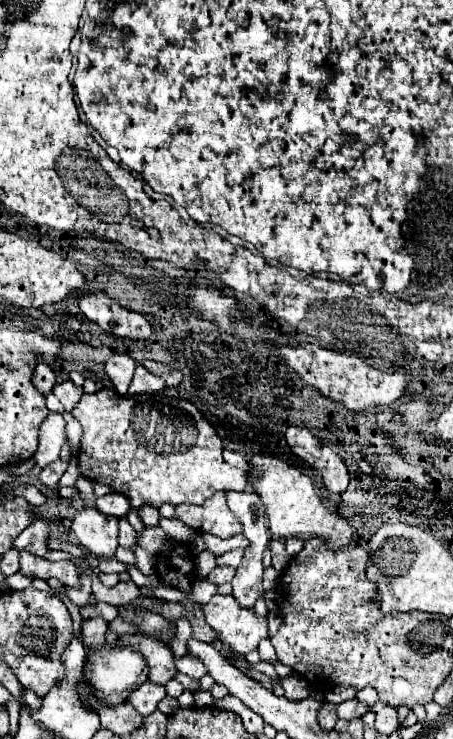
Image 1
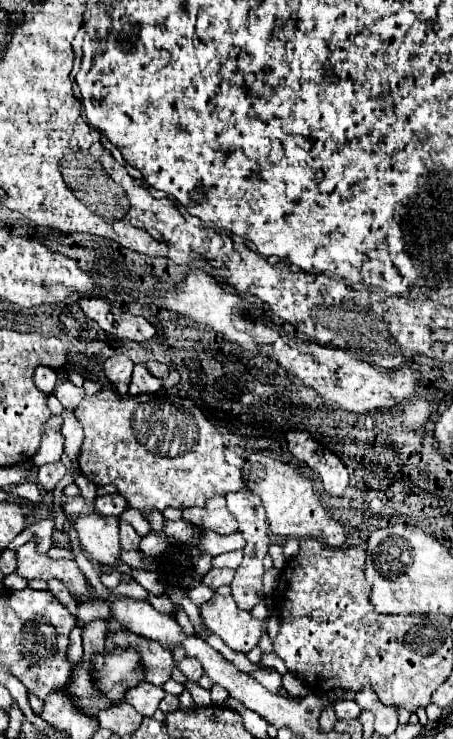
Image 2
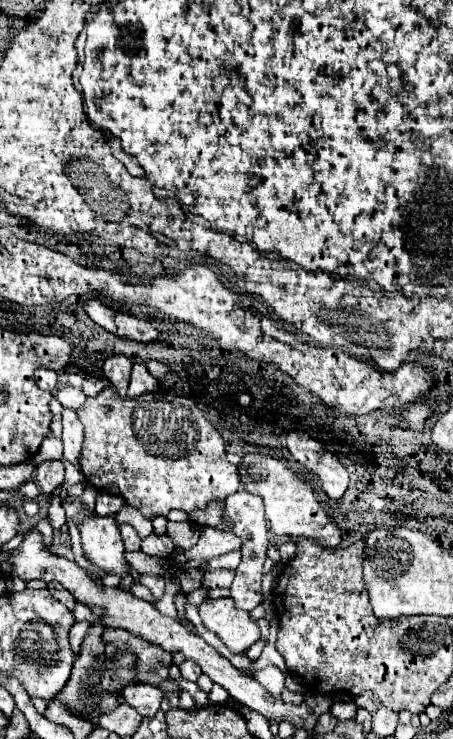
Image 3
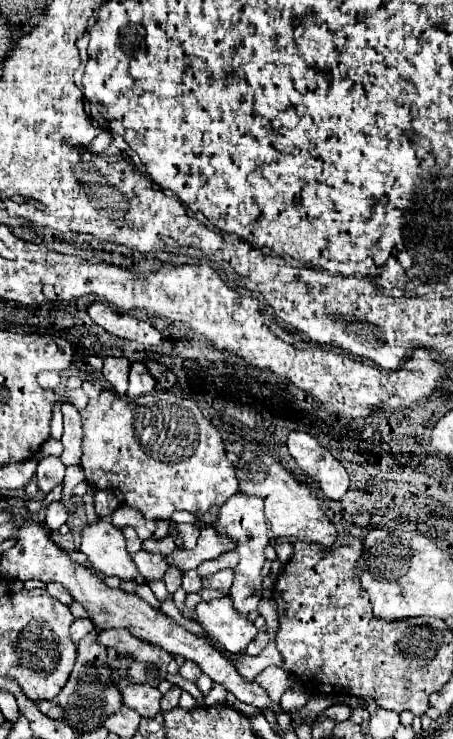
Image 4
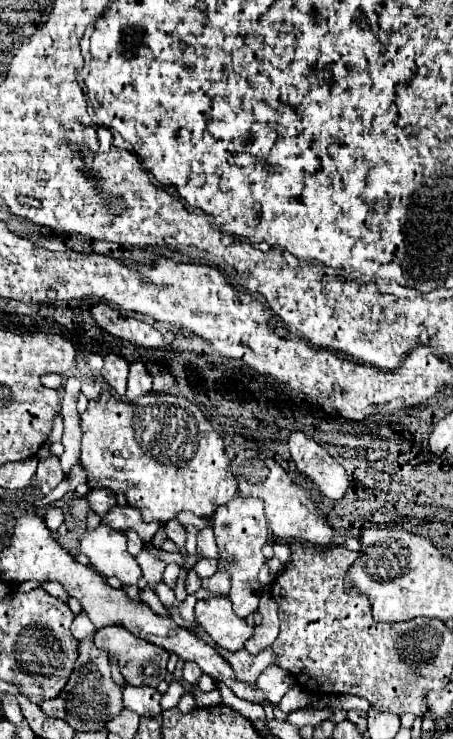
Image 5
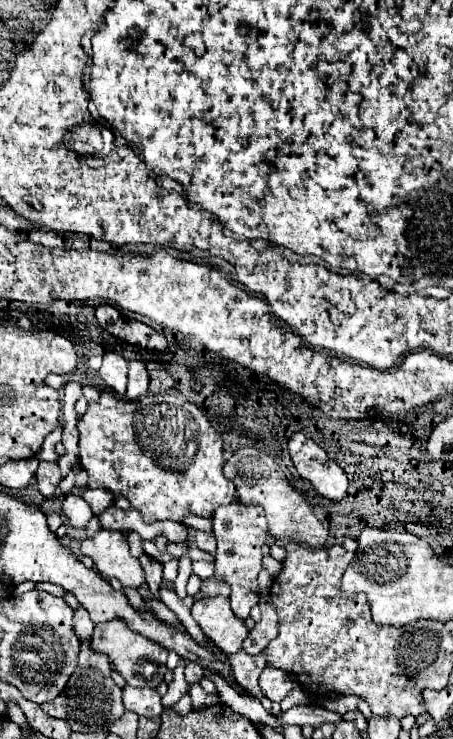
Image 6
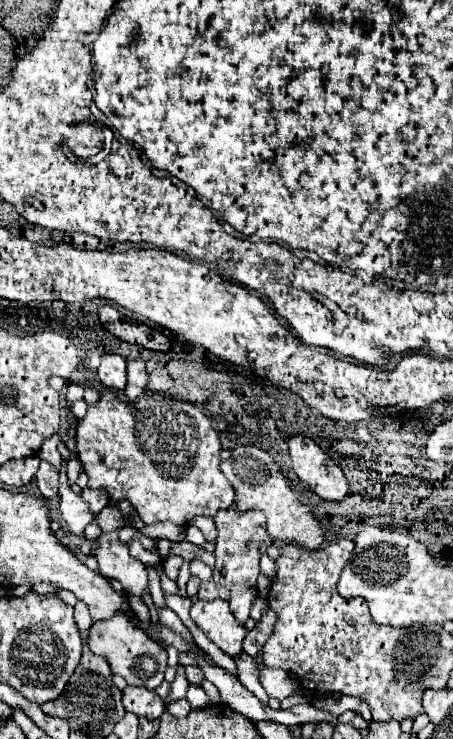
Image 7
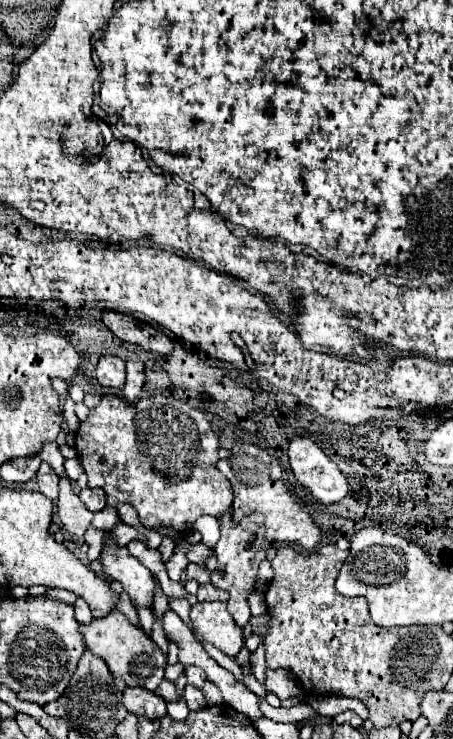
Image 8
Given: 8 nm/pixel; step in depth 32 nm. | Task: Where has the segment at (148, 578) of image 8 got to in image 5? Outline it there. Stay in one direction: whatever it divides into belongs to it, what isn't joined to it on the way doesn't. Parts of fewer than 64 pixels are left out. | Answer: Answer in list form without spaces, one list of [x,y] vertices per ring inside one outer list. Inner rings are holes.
[[[100,522],[94,530],[86,530],[80,540],[80,551],[102,576],[116,576],[122,584],[138,584],[140,566],[126,550],[126,536]]]

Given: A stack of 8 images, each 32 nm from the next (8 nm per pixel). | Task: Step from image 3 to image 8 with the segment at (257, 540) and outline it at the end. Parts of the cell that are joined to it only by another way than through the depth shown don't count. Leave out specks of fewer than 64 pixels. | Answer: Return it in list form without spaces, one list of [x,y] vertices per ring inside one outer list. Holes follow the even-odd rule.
[[[226,512],[226,514],[218,516],[218,522],[220,522],[220,540],[214,548],[218,566],[212,572],[212,584],[216,588],[230,592],[228,612],[232,614],[232,618],[236,620],[238,626],[246,626],[246,622],[250,618],[248,596],[256,590],[256,576],[258,576],[258,570],[252,566],[252,560],[256,556],[256,548],[262,548],[262,544],[264,544],[264,520],[262,520],[262,514],[256,512],[256,514],[244,516],[238,524],[234,524],[232,512]]]

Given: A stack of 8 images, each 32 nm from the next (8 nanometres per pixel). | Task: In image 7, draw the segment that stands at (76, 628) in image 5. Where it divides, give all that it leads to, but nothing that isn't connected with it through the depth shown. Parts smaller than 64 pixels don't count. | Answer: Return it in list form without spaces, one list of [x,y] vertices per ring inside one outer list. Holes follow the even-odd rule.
[[[80,602],[76,604],[76,608],[74,608],[74,620],[76,620],[76,626],[78,626],[78,634],[82,638],[86,638],[86,632],[92,626],[92,618],[90,618],[90,612],[88,612],[86,604],[80,604]]]

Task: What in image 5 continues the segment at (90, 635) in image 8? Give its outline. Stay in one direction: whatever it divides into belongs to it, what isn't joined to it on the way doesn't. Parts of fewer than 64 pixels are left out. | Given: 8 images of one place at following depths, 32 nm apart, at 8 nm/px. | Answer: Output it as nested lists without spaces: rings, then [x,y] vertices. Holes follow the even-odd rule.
[[[106,626],[96,630],[94,642],[98,648],[104,648],[106,652],[114,652],[118,658],[118,668],[124,676],[124,680],[132,686],[158,686],[166,676],[166,664],[168,664],[168,652],[164,648],[158,648],[142,638],[136,638],[132,632],[126,632],[122,626]]]

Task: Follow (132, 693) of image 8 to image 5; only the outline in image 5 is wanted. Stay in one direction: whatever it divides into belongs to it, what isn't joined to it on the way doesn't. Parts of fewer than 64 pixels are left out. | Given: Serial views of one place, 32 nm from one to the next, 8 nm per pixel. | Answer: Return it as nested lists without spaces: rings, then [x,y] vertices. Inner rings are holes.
[[[126,684],[122,688],[122,694],[124,694],[124,706],[128,710],[138,712],[140,716],[154,718],[162,712],[160,692],[152,686],[130,686],[130,684]]]

